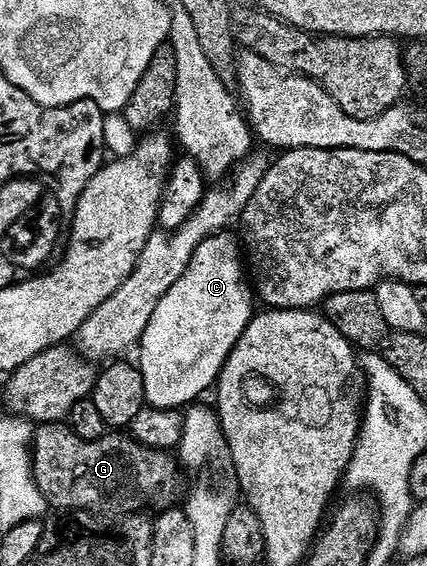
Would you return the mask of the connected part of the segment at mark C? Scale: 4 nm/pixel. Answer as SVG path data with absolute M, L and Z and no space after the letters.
M219 233L214 236L210 236L201 243L200 246L193 253L193 259L189 263L189 269L186 271L184 277L180 279L168 291L168 293L161 299L160 305L156 307L156 311L152 315L152 321L148 325L148 329L145 331L145 337L142 342L140 352L142 355L141 360L138 361L138 366L142 370L142 376L145 378L145 395L147 404L153 409L182 409L184 405L197 402L196 400L202 393L210 390L217 384L219 376L222 374L223 365L234 351L235 346L239 343L239 339L242 337L244 331L247 329L247 325L250 324L253 319L256 308L256 293L248 274L248 269L244 260L244 251L241 242L236 238L230 236L230 233Z

